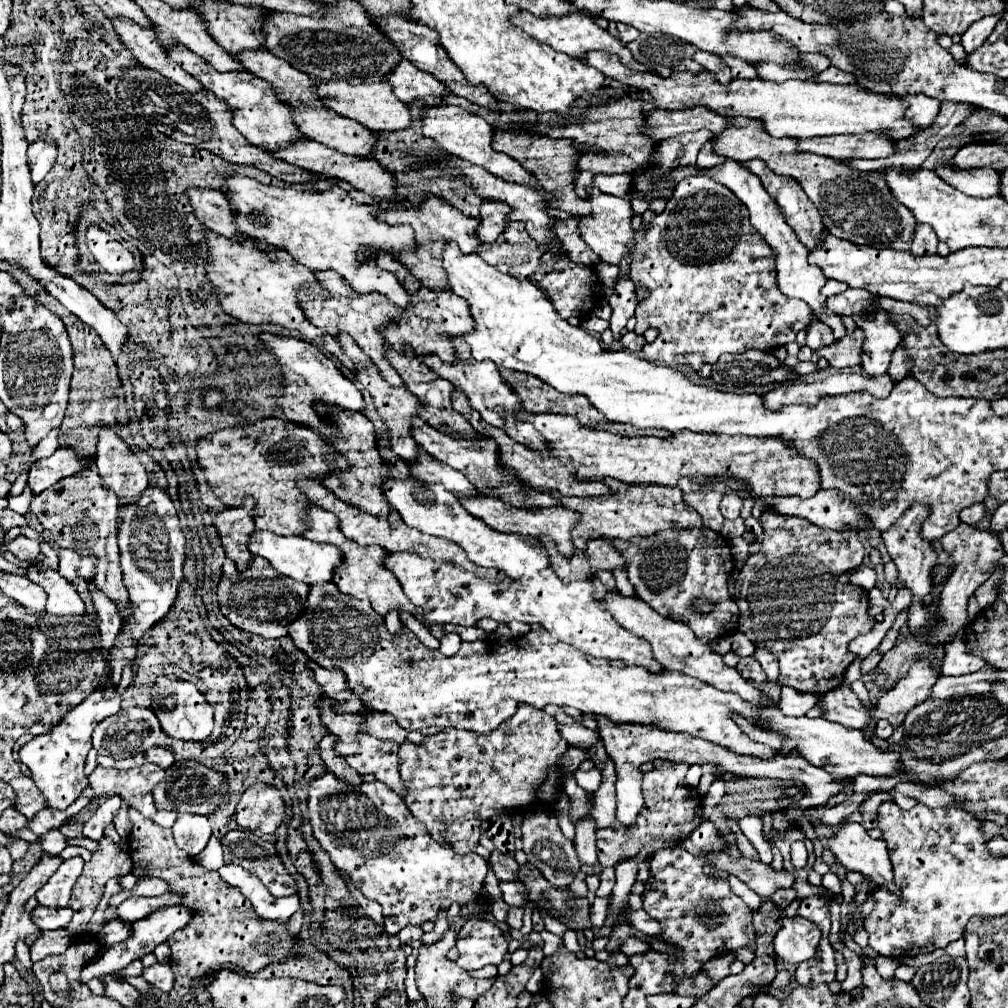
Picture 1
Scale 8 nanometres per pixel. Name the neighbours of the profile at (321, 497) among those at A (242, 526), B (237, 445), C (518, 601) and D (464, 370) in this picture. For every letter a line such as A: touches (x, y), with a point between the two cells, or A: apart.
A: apart
B: touches (301, 490)
C: touches (416, 554)
D: apart

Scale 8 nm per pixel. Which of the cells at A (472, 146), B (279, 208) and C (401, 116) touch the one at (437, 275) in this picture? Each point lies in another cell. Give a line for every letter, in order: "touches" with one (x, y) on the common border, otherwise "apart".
A: apart
B: touches (392, 224)
C: apart

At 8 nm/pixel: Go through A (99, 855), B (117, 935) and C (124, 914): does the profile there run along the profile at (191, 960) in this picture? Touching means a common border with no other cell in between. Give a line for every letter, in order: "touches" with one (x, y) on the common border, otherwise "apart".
A: touches (131, 860)
B: apart
C: touches (177, 893)

